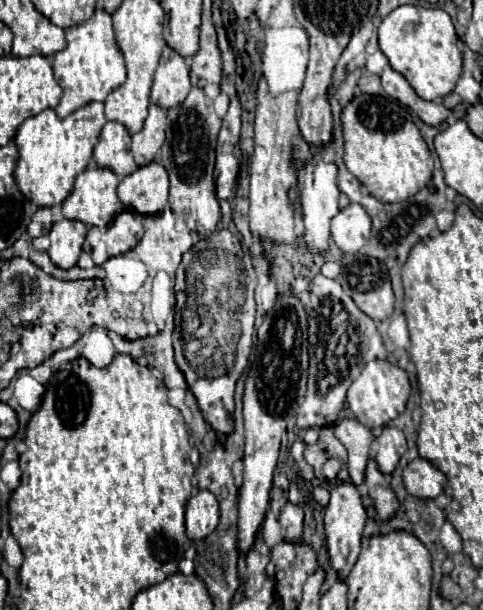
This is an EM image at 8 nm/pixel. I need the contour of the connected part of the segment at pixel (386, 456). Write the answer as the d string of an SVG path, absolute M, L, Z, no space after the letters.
M385 426L381 436L377 438L379 442L379 450L377 450L377 464L379 470L383 474L391 474L401 458L401 454L407 450L407 442L405 442L405 434L399 428L393 426Z

